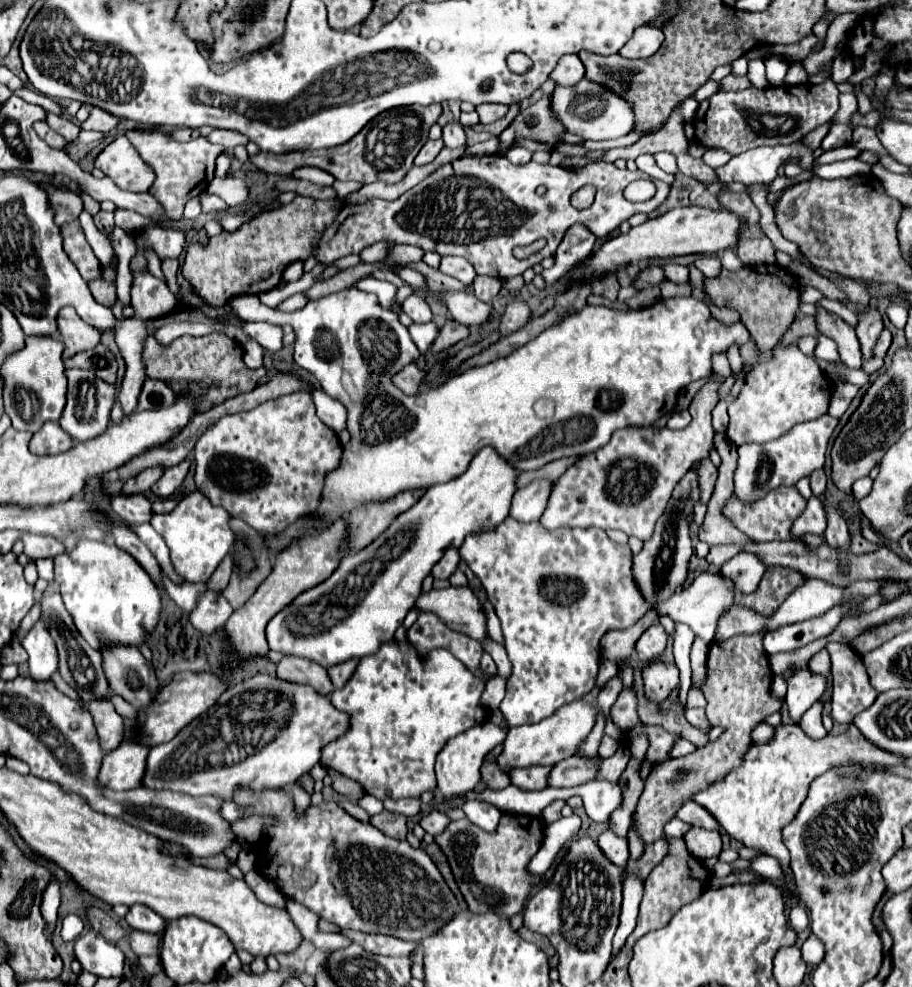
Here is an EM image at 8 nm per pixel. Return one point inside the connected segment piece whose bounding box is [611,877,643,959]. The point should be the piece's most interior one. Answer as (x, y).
(633, 889)

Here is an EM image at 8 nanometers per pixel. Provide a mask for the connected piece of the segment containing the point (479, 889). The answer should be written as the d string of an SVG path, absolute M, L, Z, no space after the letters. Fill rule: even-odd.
M503 813L497 831L489 833L469 823L467 819L451 821L449 827L435 837L449 859L455 881L473 913L495 913L505 919L519 915L523 905L537 885L543 883L541 875L527 871L531 857L537 853L545 837L545 825L539 817ZM465 861L471 871L465 871Z

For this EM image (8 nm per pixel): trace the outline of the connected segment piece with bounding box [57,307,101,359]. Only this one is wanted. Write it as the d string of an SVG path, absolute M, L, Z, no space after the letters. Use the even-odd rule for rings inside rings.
M73 307L61 309L59 317L57 317L57 323L59 323L59 331L61 331L61 337L63 337L63 343L65 343L65 351L63 351L65 359L75 355L75 353L79 353L79 351L93 349L99 343L101 333L95 327L89 327L73 311Z

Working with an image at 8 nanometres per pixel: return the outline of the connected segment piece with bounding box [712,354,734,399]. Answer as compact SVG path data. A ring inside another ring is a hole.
M716 354L712 358L713 371L717 374L725 377L725 383L721 387L721 399L727 399L727 393L729 393L729 387L732 387L734 379L732 378L732 370L726 355Z

